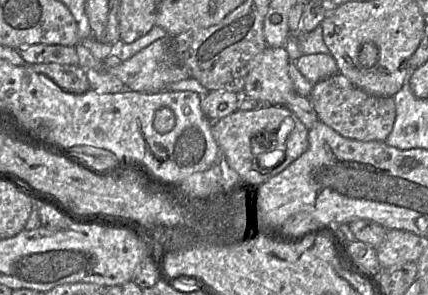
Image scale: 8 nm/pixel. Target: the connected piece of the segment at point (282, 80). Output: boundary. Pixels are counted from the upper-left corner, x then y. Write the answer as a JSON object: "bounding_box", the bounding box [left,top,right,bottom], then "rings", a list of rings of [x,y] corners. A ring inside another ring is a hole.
{"bounding_box":[242,47,297,105],"rings":[[[266,47],[253,61],[253,68],[245,78],[242,98],[261,100],[266,105],[286,105],[289,97],[297,94],[289,75],[291,59],[285,47]]]}

